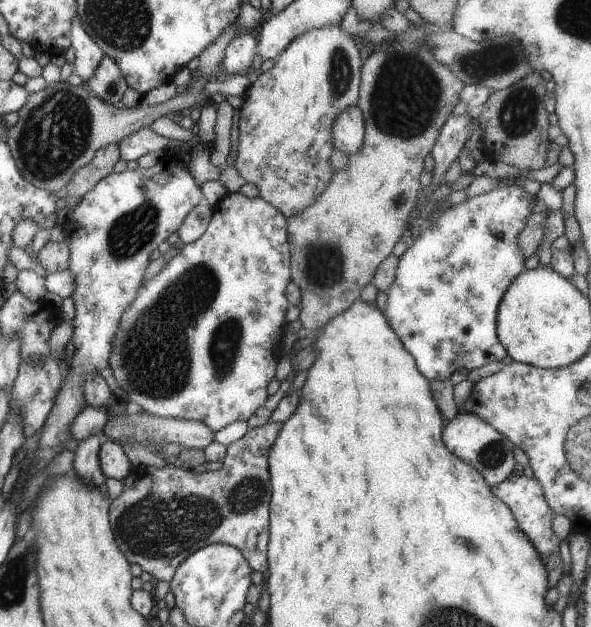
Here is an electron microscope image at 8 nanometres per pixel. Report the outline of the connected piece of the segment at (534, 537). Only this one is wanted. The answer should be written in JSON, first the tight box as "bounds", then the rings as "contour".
{"bounds":[490,474,563,590],"contour":[[[522,474],[518,477],[504,479],[500,484],[490,488],[490,492],[495,499],[498,499],[512,513],[517,530],[530,541],[532,548],[537,552],[538,558],[546,571],[547,590],[554,588],[563,575],[558,547],[561,541],[554,535],[550,527],[555,510],[550,508],[549,502],[542,496],[540,483],[536,482],[534,477],[527,479]]]}

